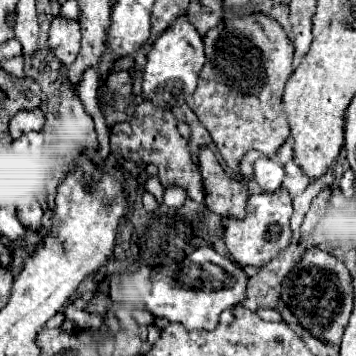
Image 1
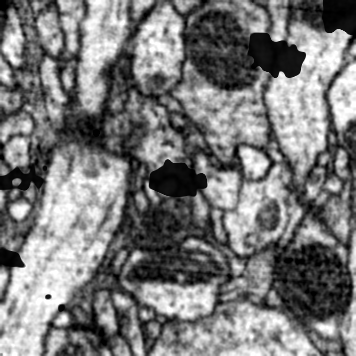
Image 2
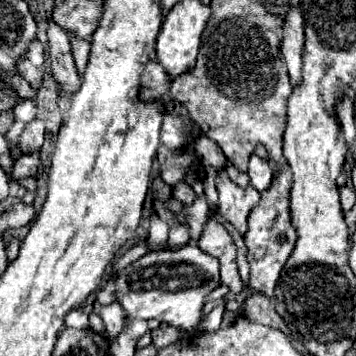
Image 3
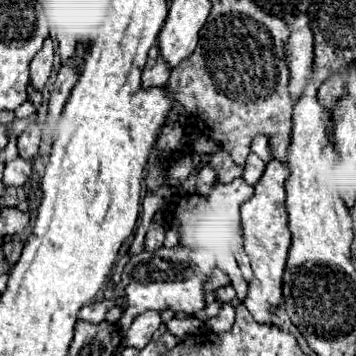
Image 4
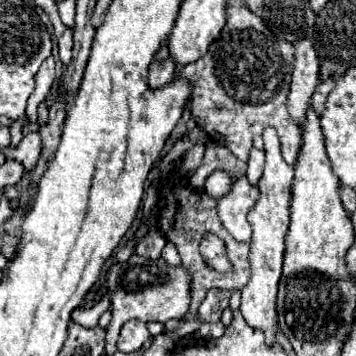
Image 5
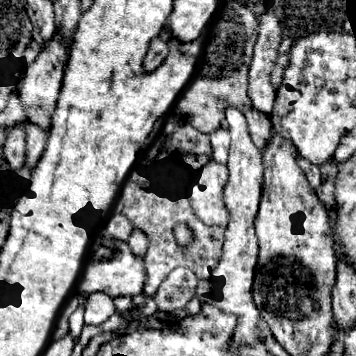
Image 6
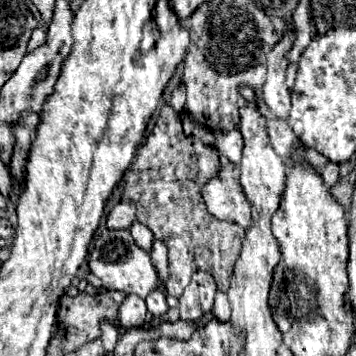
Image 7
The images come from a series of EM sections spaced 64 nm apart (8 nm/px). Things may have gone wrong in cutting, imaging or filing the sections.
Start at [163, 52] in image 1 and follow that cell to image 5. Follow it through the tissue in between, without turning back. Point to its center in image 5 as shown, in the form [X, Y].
[204, 15]

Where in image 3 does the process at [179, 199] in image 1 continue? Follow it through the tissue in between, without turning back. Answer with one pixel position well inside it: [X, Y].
[184, 193]

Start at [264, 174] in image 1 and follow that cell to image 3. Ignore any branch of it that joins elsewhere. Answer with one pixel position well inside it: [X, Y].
[260, 175]

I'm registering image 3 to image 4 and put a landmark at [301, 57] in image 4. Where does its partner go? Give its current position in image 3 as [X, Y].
[297, 60]

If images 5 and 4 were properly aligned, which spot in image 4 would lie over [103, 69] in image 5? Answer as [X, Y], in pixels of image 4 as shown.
[103, 62]

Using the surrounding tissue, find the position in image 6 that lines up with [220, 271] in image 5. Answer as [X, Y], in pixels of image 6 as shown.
[190, 252]

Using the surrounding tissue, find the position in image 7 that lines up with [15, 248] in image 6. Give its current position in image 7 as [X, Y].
[22, 243]

